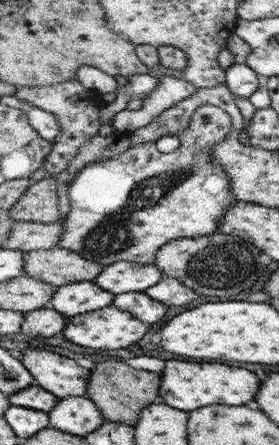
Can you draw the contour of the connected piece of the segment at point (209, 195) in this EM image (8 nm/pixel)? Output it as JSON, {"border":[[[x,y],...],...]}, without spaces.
{"border":[[[203,104],[195,110],[195,114],[191,116],[191,122],[185,127],[185,130],[180,130],[175,134],[168,134],[176,136],[181,140],[181,145],[176,151],[162,153],[156,149],[157,140],[153,140],[152,142],[131,146],[122,154],[114,155],[106,160],[90,162],[88,165],[85,165],[83,170],[75,176],[75,180],[71,182],[71,188],[69,188],[71,211],[66,215],[66,222],[64,222],[64,238],[60,240],[57,247],[76,252],[83,258],[102,264],[103,266],[119,263],[120,261],[150,265],[155,264],[156,255],[159,254],[166,243],[177,239],[198,238],[218,233],[218,228],[220,228],[220,222],[222,222],[222,216],[225,215],[226,209],[235,205],[235,202],[238,200],[231,193],[231,181],[228,178],[227,172],[224,172],[217,162],[211,160],[211,150],[216,143],[219,143],[231,131],[231,128],[231,115],[229,113],[223,108],[218,108],[216,105]]]}

